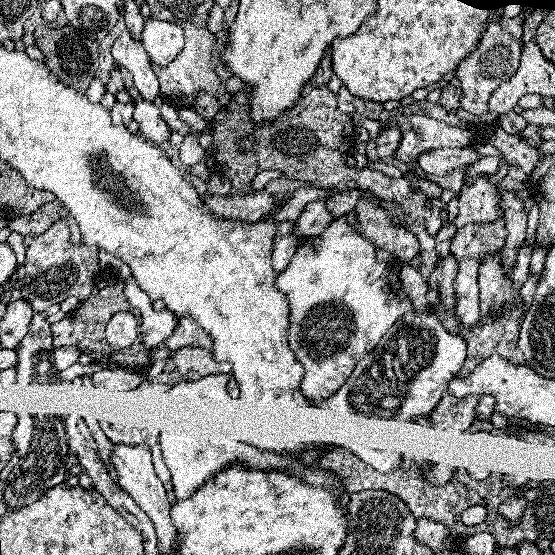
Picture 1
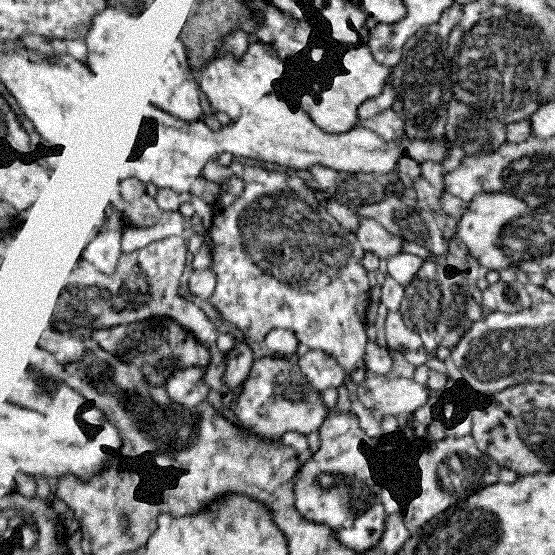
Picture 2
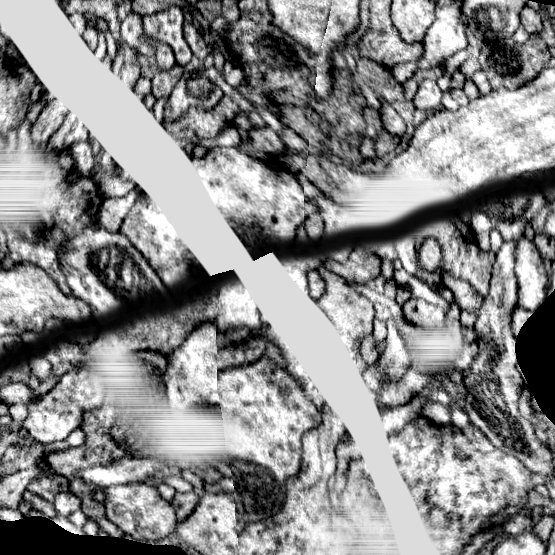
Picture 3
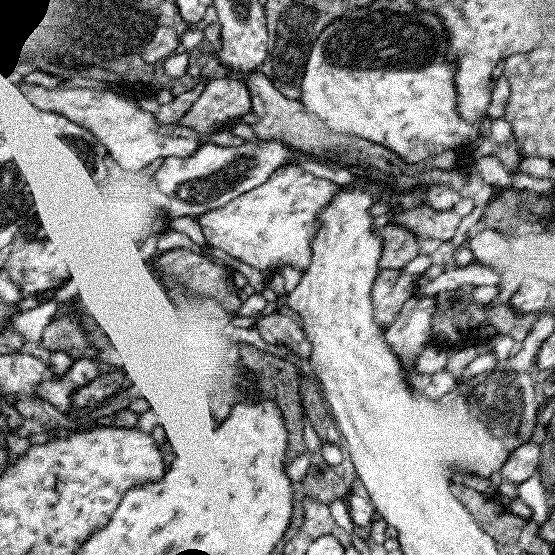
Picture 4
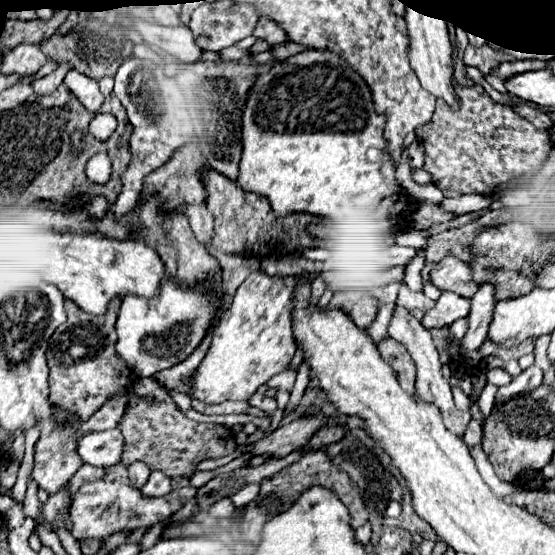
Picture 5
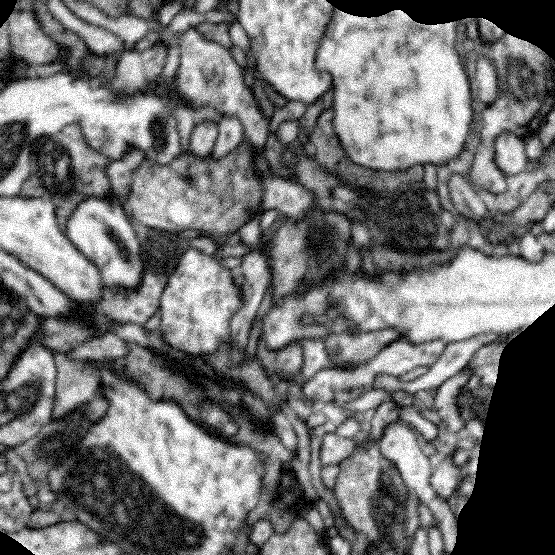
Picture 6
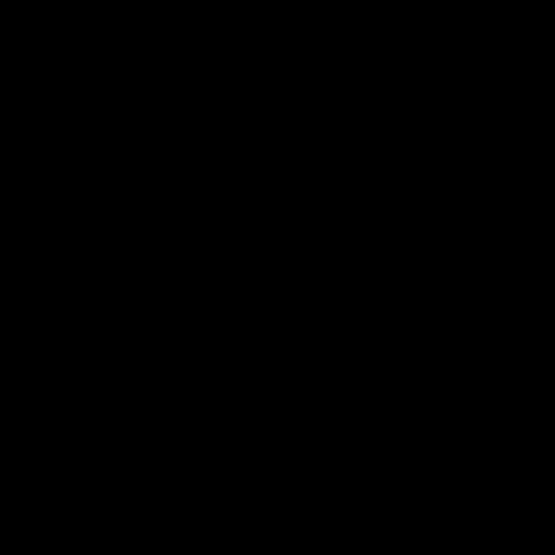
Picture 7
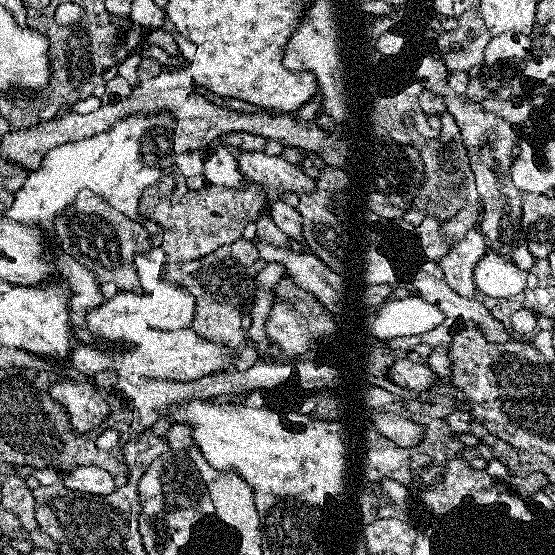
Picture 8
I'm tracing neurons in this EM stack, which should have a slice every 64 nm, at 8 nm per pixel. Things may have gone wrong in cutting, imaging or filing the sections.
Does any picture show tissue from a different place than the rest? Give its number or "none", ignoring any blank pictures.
2

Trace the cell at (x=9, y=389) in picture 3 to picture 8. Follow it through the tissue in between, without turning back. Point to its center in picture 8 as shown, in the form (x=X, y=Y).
(x=93, y=481)

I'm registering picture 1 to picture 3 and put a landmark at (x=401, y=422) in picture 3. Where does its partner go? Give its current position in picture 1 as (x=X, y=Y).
(x=119, y=510)

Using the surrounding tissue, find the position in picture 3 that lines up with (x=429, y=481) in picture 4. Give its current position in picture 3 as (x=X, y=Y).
(x=498, y=167)

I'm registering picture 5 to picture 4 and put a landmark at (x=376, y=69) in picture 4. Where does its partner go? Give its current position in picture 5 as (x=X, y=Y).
(x=319, y=132)

